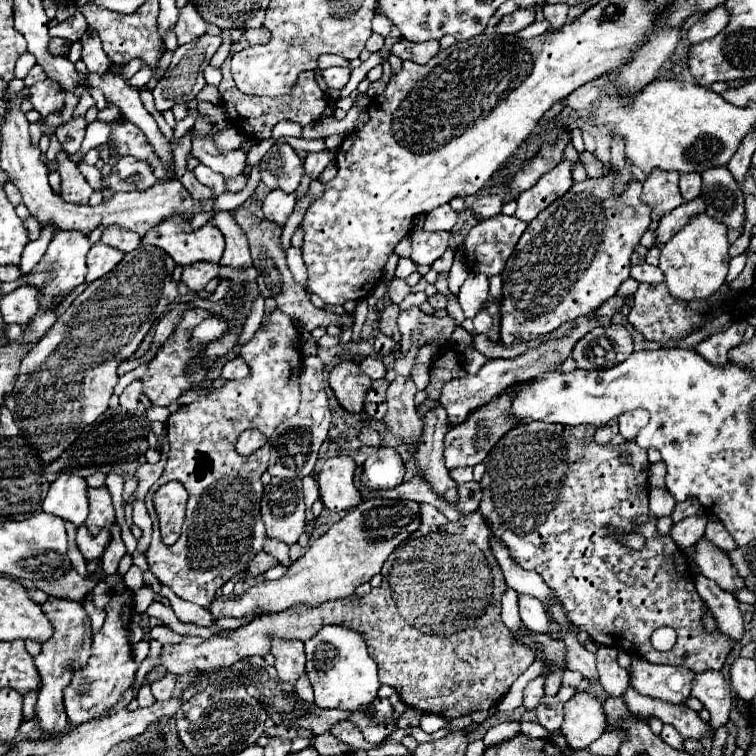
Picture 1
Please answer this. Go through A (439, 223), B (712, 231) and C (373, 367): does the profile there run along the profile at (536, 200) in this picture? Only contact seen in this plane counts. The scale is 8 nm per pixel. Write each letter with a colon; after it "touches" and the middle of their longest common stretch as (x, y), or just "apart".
A: apart
B: apart
C: apart

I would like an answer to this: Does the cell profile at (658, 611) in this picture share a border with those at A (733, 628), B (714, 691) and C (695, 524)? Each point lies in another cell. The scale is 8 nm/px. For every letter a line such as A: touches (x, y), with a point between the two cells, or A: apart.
A: touches (698, 592)
B: touches (706, 670)
C: touches (676, 543)

